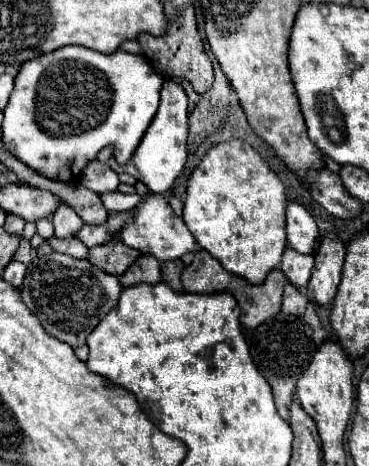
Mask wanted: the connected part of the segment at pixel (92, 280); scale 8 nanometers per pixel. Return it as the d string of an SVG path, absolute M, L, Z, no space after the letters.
M52 253L36 257L26 271L22 285L22 301L38 317L46 333L68 343L70 347L80 347L86 337L96 329L104 315L108 315L122 293L122 283L116 275L110 275L98 267L92 267L86 259L74 259L64 253Z

